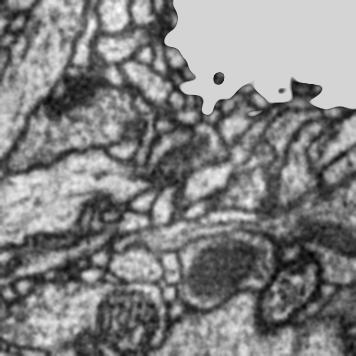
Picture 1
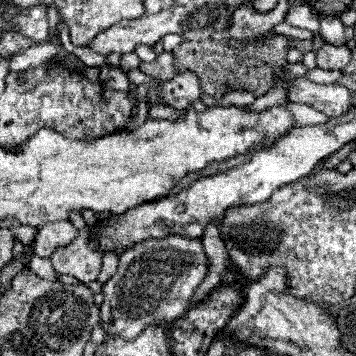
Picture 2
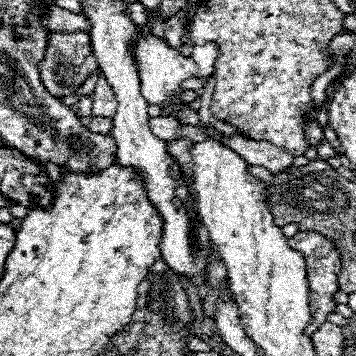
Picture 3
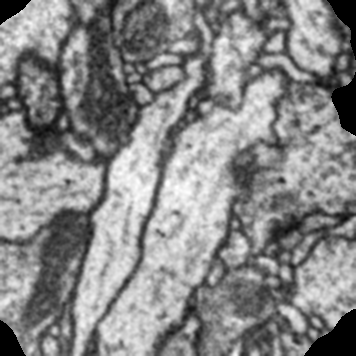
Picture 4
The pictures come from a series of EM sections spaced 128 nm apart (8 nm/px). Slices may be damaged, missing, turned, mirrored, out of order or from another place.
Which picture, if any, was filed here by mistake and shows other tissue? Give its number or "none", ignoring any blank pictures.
none

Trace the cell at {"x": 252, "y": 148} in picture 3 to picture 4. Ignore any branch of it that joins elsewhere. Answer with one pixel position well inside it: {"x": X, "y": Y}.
{"x": 234, "y": 254}

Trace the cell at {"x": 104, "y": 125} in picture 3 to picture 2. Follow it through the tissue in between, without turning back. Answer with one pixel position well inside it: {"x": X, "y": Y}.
{"x": 111, "y": 261}

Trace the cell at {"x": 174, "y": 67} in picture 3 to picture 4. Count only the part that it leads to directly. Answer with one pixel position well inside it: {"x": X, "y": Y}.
{"x": 237, "y": 44}

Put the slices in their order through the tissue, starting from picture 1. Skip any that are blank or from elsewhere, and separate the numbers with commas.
1, 2, 4, 3

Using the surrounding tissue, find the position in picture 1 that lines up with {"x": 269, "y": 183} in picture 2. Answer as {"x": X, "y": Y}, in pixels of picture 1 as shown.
{"x": 321, "y": 170}

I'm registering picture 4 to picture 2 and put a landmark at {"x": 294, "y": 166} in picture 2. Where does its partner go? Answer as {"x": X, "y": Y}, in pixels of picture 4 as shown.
{"x": 90, "y": 306}

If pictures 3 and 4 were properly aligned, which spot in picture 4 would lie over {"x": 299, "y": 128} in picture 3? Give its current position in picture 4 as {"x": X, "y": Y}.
{"x": 272, "y": 233}

